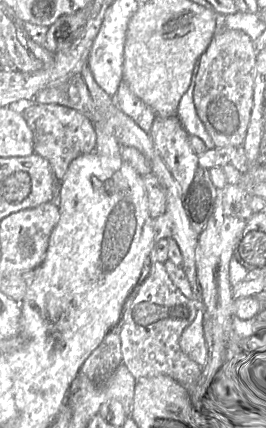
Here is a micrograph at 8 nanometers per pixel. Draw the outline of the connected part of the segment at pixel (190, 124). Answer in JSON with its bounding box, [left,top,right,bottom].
[176,68,216,149]

